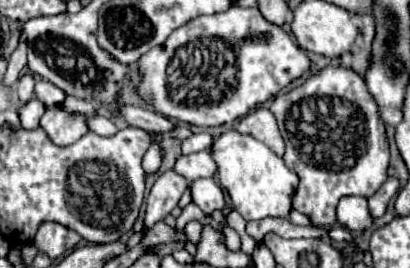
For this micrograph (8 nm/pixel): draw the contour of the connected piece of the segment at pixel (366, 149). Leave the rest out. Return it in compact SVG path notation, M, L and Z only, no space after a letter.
M338 67L338 93L284 93L270 105L280 133L286 141L284 161L300 177L300 185L294 193L294 209L308 215L314 225L330 227L334 225L334 207L342 197L358 195L372 197L378 187L388 179L388 139L384 131L382 117L378 117L378 105L370 97L362 77L350 69Z

